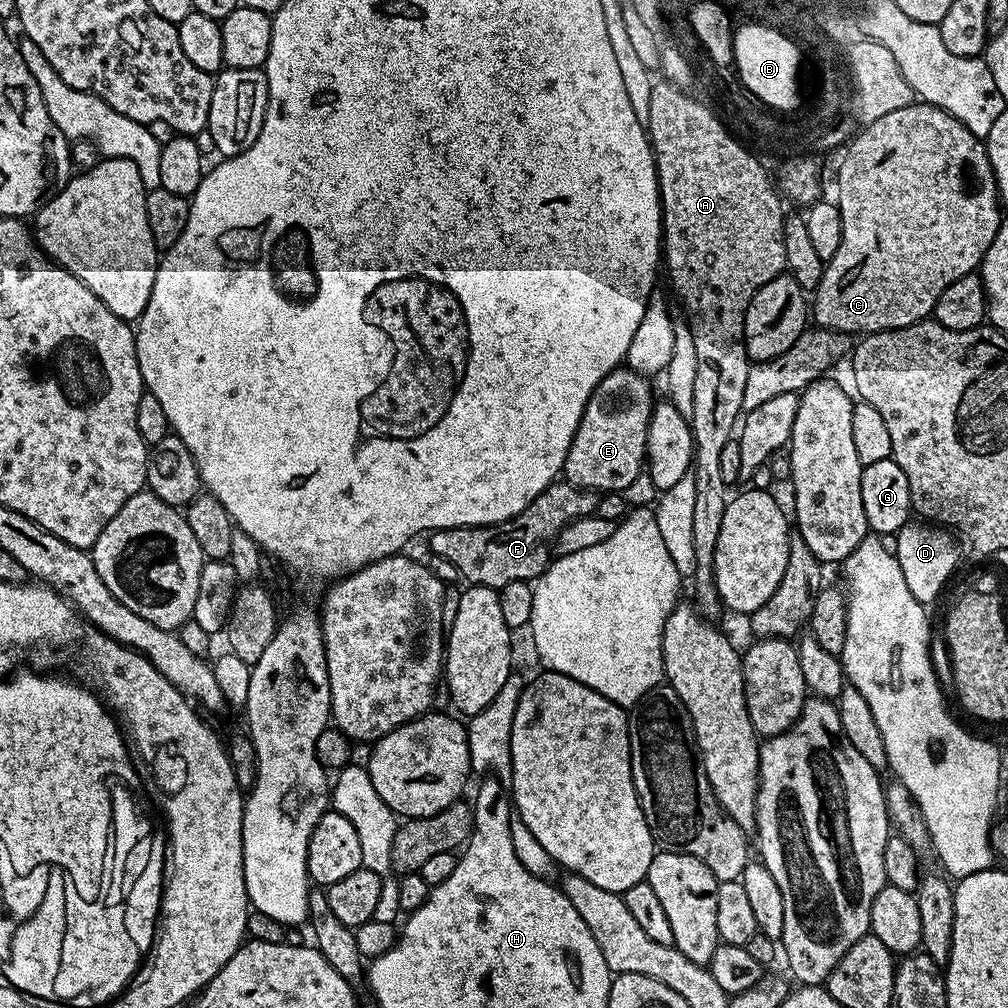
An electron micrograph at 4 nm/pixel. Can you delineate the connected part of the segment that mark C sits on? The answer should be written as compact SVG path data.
M914 102L910 106L902 106L902 110L893 110L878 122L865 124L851 137L850 143L843 149L844 157L840 160L840 173L836 176L836 196L842 214L842 242L838 242L838 254L826 261L822 282L814 289L816 304L811 305L810 316L819 327L829 328L835 332L849 334L867 334L869 332L885 332L891 328L905 328L916 324L919 320L933 315L936 303L941 294L958 278L971 276L984 261L986 250L990 250L990 242L1000 229L1002 201L996 193L994 170L990 166L988 149L981 137L970 134L958 118L954 118L946 110L936 108L932 104Z

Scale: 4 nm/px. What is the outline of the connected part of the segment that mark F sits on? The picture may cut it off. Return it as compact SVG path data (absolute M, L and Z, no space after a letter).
M553 482L546 490L542 490L542 494L538 494L538 498L534 498L534 502L526 506L526 510L522 510L522 514L501 524L478 524L474 528L437 528L427 537L428 548L438 559L445 560L458 575L465 576L469 585L481 584L499 590L508 582L532 582L548 567L550 545L555 541L556 535L570 522L593 515L597 499L597 493L591 488L575 488L567 482Z

